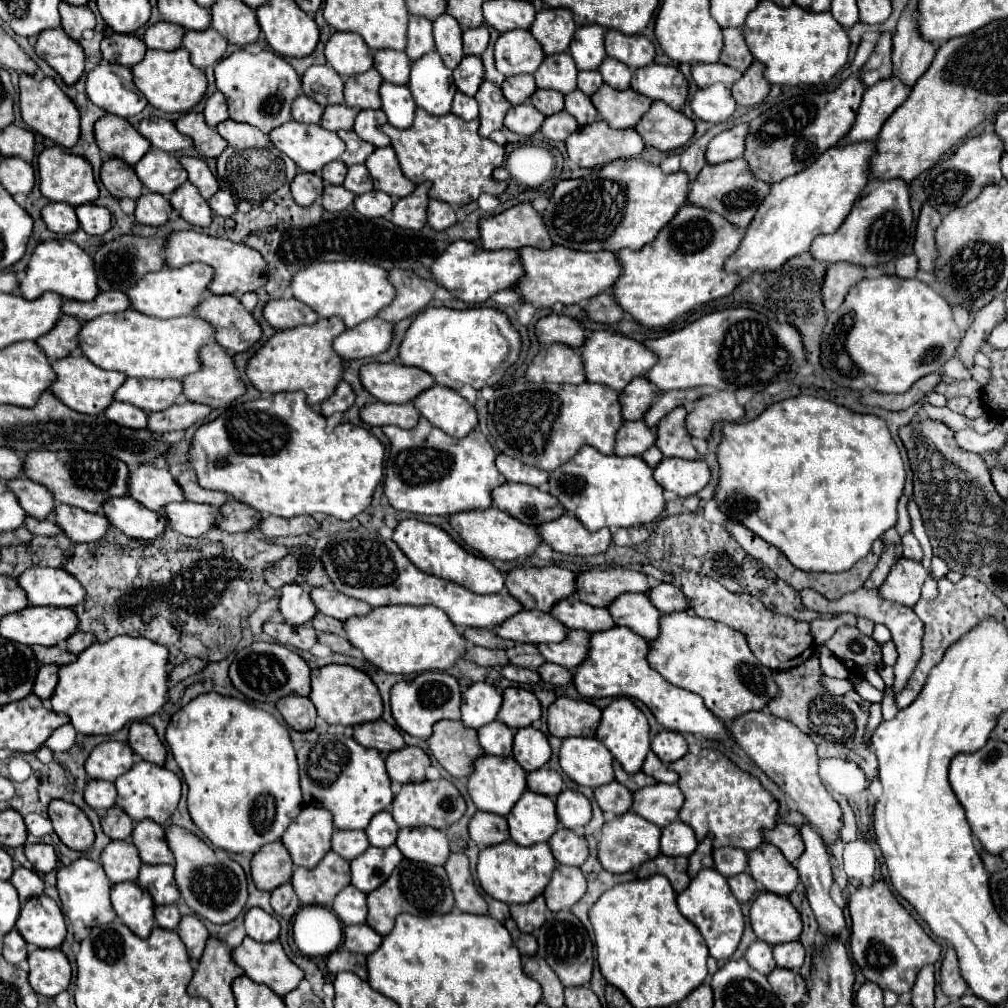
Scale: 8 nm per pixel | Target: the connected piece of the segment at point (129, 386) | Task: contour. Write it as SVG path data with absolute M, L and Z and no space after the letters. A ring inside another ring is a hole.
M127 378L117 390L115 400L133 404L147 412L161 412L173 406L183 394L181 380L151 380L151 378Z

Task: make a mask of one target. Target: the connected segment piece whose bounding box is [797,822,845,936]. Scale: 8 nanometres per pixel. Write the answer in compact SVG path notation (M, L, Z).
M809 822L797 824L797 828L799 828L799 834L801 834L803 842L805 842L805 852L801 854L801 858L799 858L799 862L797 862L797 872L799 872L801 882L805 884L809 904L811 904L811 908L813 908L813 912L815 912L817 922L819 922L819 932L821 932L823 936L839 936L839 934L843 934L843 930L845 930L845 918L843 918L841 908L835 906L835 902L833 902L831 896L829 896L829 888L831 888L831 884L833 884L829 852L827 852L827 848L823 846L821 836L809 826Z

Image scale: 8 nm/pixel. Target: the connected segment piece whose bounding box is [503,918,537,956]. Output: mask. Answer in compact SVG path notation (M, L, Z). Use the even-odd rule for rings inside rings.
M507 918L503 924L507 926L507 930L509 930L509 934L511 934L511 938L513 938L517 950L519 950L523 956L533 956L533 954L537 952L537 942L535 942L535 938L533 938L531 934L519 932L519 928L515 926L515 922L513 922L511 918Z

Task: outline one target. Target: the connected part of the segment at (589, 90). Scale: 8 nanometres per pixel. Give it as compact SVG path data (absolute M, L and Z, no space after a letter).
M597 70L593 72L579 72L577 76L577 88L585 94L585 96L591 96L595 90L599 90L603 84L603 78Z

